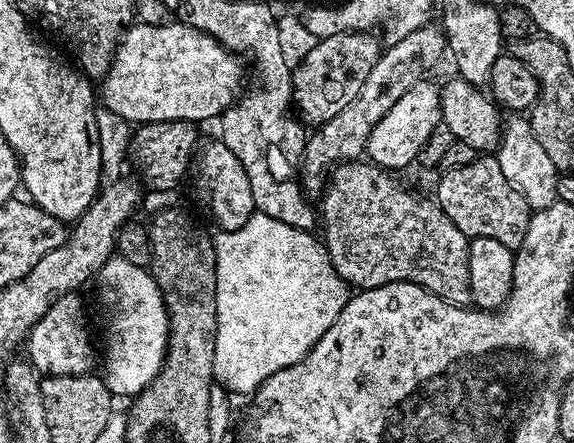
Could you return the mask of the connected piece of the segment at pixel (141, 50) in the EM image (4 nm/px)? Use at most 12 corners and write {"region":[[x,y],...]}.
{"region":[[180,20],[133,24],[99,86],[129,124],[202,124],[230,51]]}

